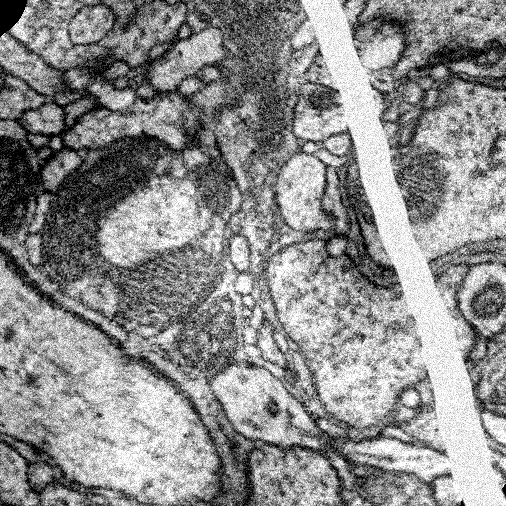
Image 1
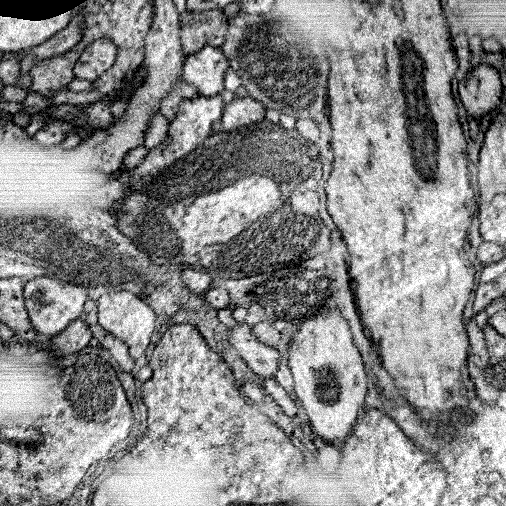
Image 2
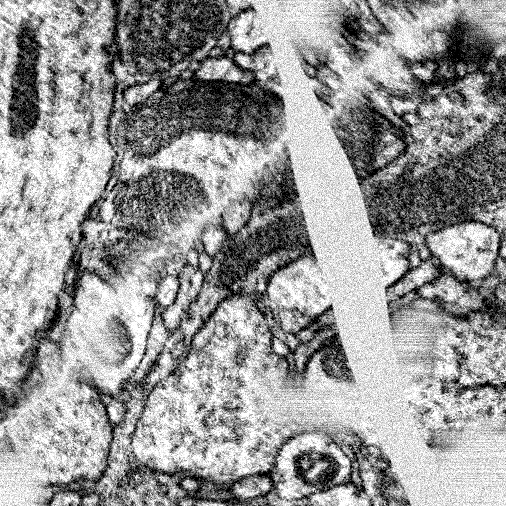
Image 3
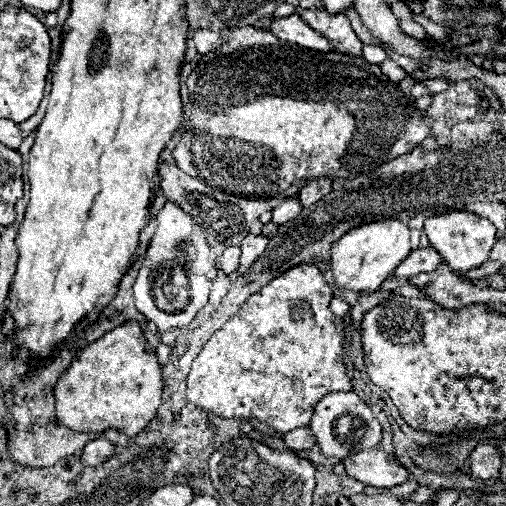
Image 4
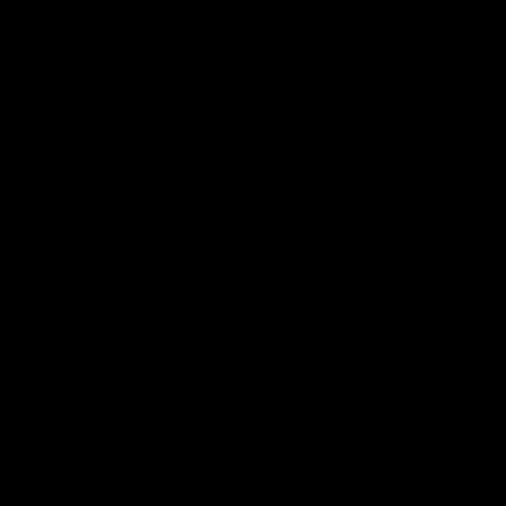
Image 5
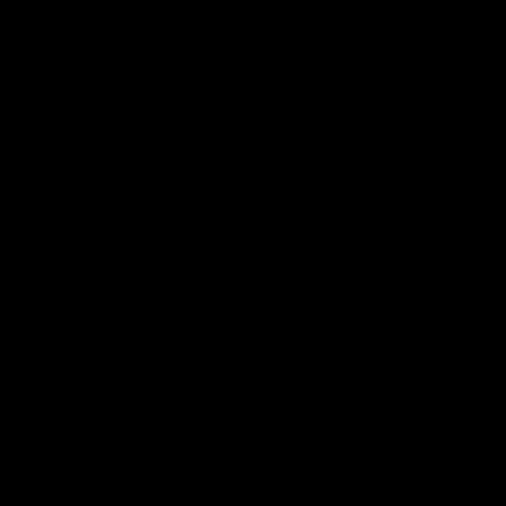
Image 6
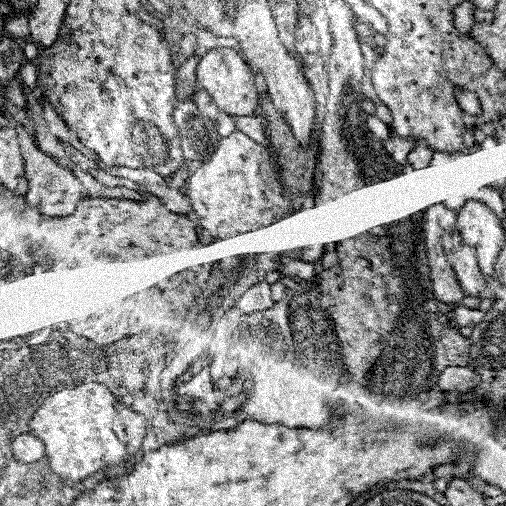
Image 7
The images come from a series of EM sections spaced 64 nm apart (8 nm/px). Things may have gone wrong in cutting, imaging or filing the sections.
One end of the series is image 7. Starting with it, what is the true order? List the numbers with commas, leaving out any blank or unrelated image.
7, 4, 3, 2, 1

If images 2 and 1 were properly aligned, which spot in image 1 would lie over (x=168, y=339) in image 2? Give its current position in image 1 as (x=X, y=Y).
(x=295, y=253)

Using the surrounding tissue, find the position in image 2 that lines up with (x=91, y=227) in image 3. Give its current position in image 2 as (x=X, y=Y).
(x=340, y=254)

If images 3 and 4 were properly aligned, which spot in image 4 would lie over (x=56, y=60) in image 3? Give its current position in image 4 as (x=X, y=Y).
(x=133, y=3)

